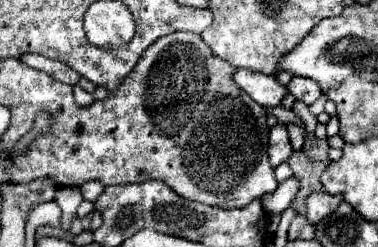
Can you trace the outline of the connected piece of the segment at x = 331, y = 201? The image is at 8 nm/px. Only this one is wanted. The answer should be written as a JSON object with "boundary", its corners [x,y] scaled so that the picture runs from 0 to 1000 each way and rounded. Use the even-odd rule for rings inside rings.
{"boundary":[[[833,777],[812,802],[812,891],[839,907],[870,866],[886,858],[886,842],[907,818],[902,785],[865,785],[865,777]]]}

